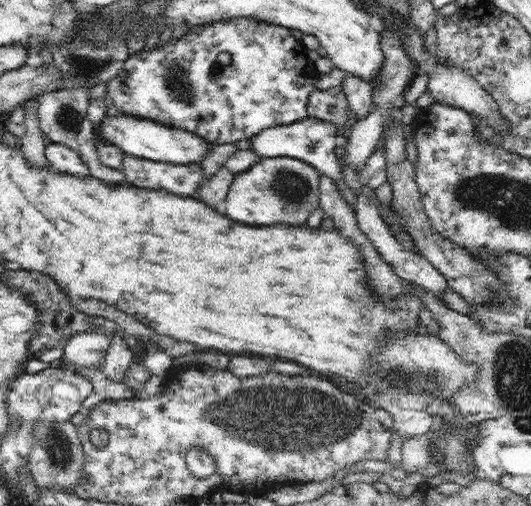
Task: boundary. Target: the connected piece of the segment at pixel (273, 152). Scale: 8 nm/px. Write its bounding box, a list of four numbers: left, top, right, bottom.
[251,116,358,207]

